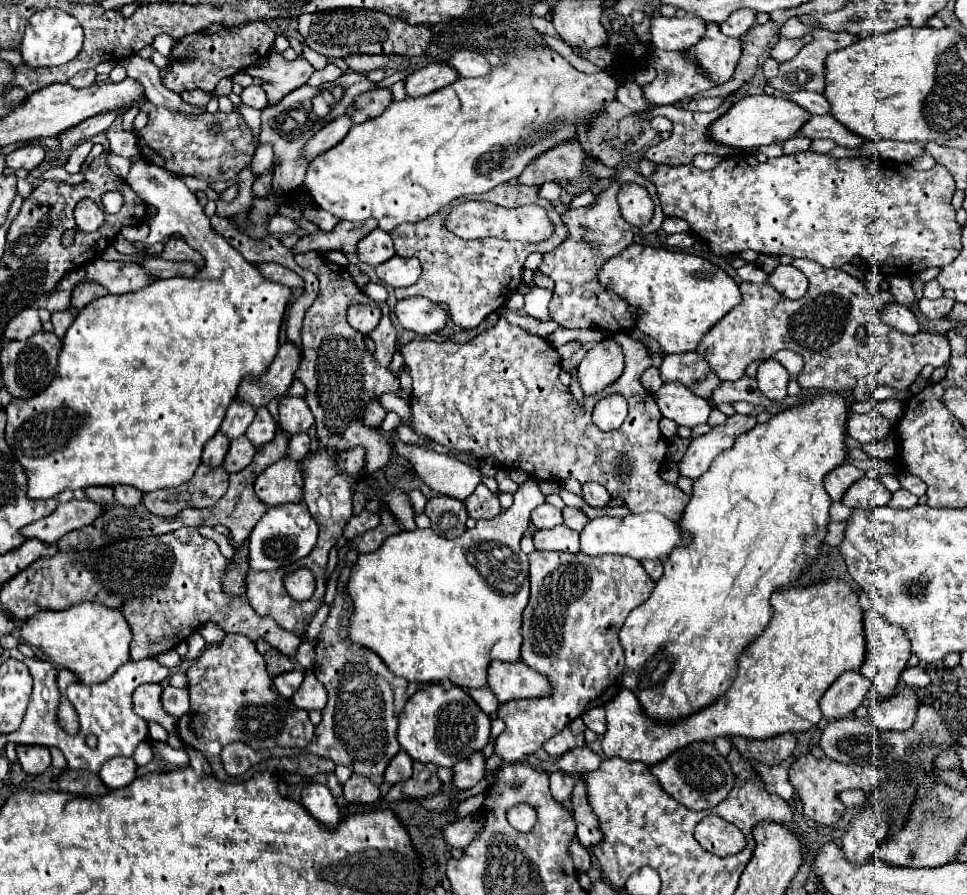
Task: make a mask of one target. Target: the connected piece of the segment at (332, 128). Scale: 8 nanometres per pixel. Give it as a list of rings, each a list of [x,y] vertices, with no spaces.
[[[342,115],[338,119],[334,119],[332,123],[328,123],[326,127],[322,127],[308,143],[306,143],[306,149],[302,149],[302,153],[306,153],[306,159],[314,159],[318,155],[322,155],[324,151],[332,149],[334,145],[338,145],[346,133],[350,131],[352,123],[350,123],[350,117]]]

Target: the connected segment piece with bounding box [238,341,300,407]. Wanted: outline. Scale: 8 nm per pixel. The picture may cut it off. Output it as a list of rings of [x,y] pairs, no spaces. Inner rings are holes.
[[[286,341],[280,345],[274,361],[268,367],[268,373],[262,377],[244,377],[238,387],[238,399],[248,401],[252,407],[264,407],[272,399],[284,395],[294,381],[294,373],[300,363],[300,351],[294,343]]]

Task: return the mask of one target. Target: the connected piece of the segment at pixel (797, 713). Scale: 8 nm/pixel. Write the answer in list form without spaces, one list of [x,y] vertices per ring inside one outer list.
[[[840,579],[780,589],[770,601],[774,601],[770,625],[740,655],[738,677],[718,703],[676,725],[658,725],[644,717],[634,693],[622,689],[604,707],[608,725],[601,740],[604,755],[656,765],[694,741],[712,741],[726,735],[768,739],[814,727],[822,719],[818,701],[826,689],[844,671],[858,671],[862,667],[866,651],[864,611],[852,587]]]

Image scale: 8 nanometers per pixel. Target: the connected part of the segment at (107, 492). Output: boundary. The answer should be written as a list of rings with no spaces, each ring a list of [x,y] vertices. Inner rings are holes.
[[[88,487],[86,495],[88,495],[88,499],[102,505],[104,509],[114,505],[114,489],[112,487]]]

